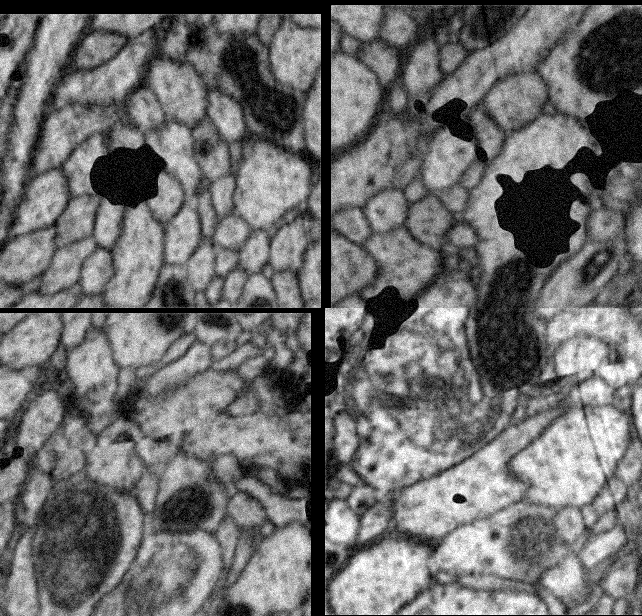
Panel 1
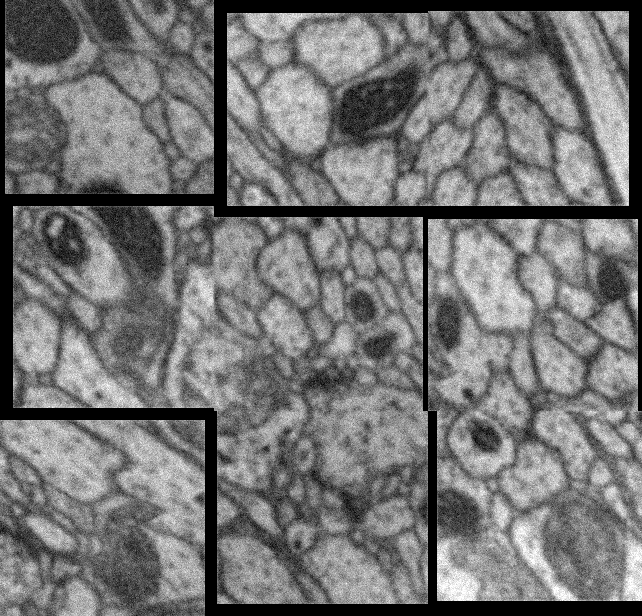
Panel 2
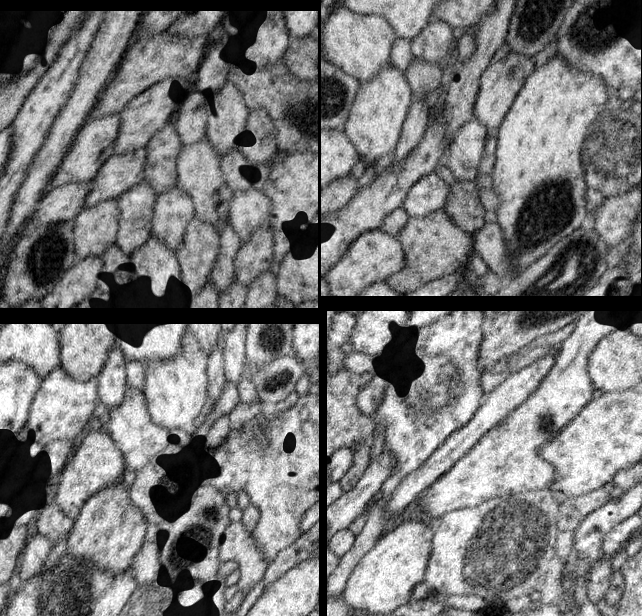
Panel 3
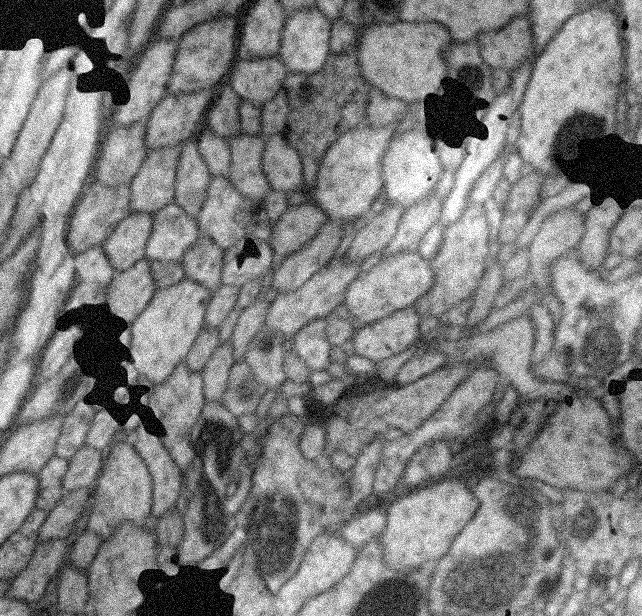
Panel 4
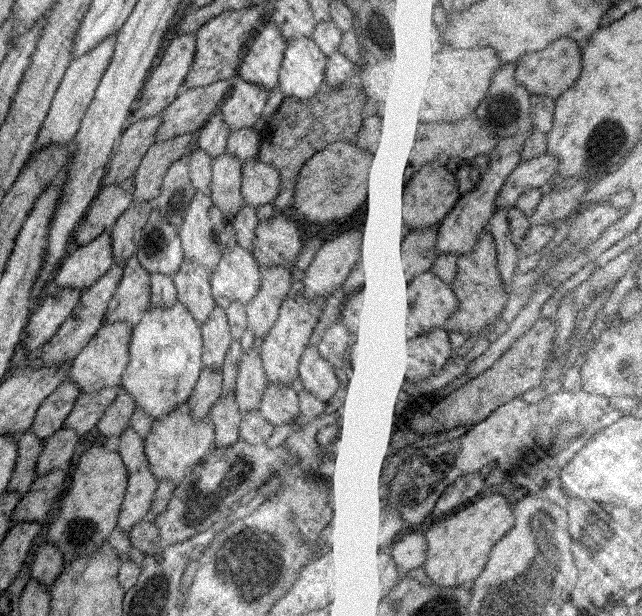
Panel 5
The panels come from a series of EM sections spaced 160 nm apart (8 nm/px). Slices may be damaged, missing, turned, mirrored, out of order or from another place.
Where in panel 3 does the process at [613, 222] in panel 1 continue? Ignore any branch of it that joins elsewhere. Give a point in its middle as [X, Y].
[614, 220]

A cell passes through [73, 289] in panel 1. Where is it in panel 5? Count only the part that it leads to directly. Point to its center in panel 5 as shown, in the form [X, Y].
[125, 236]

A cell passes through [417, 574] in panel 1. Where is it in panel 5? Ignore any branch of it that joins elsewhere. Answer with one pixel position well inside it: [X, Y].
[459, 546]

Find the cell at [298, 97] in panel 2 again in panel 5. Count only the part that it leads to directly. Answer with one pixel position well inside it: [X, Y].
[424, 199]

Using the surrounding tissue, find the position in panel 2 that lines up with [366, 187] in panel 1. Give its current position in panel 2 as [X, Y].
[282, 177]

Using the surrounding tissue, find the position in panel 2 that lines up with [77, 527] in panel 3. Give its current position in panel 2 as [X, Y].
[567, 492]

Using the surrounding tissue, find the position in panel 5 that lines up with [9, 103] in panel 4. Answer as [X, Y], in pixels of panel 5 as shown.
[15, 122]

